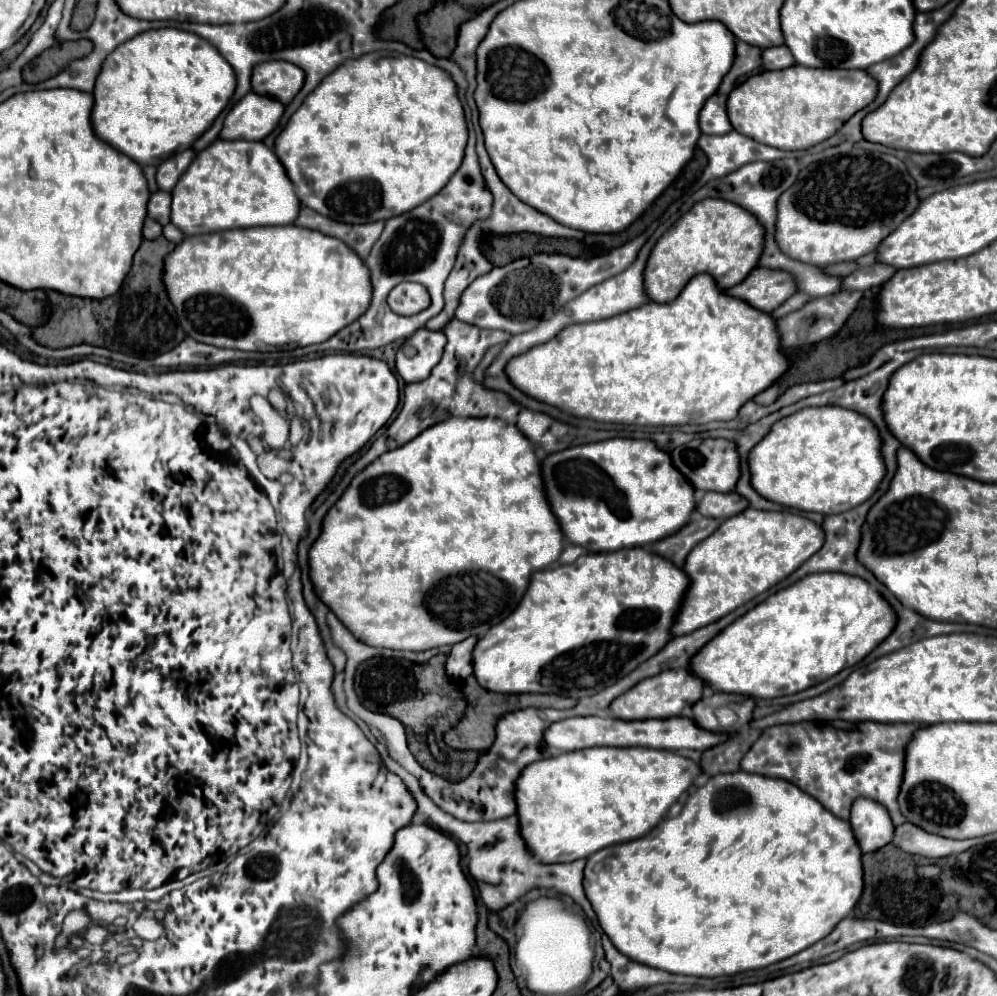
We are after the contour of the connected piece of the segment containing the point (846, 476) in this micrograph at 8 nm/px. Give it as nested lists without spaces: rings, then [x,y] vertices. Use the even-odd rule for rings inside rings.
[[[804,408],[776,424],[748,454],[750,484],[766,500],[786,508],[842,514],[866,502],[886,474],[874,424],[852,410]]]

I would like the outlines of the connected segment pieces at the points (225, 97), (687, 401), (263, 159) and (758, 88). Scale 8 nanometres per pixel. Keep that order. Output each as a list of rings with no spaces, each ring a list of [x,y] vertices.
[[[160,28],[138,34],[136,38],[120,44],[102,64],[94,84],[92,128],[106,144],[124,152],[140,166],[158,164],[154,158],[164,158],[186,150],[192,142],[210,128],[214,118],[226,108],[236,88],[232,66],[218,54],[218,50],[204,42],[200,36],[176,28]]]
[[[708,274],[694,276],[678,298],[668,304],[648,302],[606,320],[570,324],[556,338],[508,362],[508,378],[530,398],[576,418],[636,426],[684,426],[732,420],[746,400],[766,390],[786,370],[788,362],[780,354],[780,340],[770,314],[724,296]]]
[[[216,140],[196,154],[172,190],[170,222],[184,236],[250,226],[284,226],[298,216],[300,200],[276,154],[262,142]]]
[[[794,64],[744,80],[730,92],[726,112],[736,132],[760,144],[778,150],[806,150],[830,138],[854,112],[866,108],[876,92],[876,80],[864,70],[804,68]]]

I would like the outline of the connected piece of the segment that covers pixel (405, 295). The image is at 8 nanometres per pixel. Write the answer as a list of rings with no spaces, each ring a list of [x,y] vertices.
[[[398,284],[388,294],[388,306],[396,314],[416,314],[430,304],[428,290],[420,284]]]

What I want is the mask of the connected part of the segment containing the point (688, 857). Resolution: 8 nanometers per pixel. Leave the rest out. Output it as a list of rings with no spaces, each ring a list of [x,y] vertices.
[[[744,770],[712,776],[700,790],[694,790],[688,796],[688,802],[682,806],[678,816],[662,820],[646,836],[624,842],[624,844],[640,846],[640,848],[636,848],[636,850],[632,848],[630,852],[624,854],[624,864],[622,864],[620,874],[616,872],[618,864],[614,864],[616,846],[602,848],[602,850],[594,852],[592,856],[588,856],[586,868],[584,868],[586,898],[590,900],[602,930],[606,932],[610,942],[624,956],[628,956],[634,962],[644,962],[646,966],[654,966],[654,968],[670,972],[670,974],[716,978],[716,976],[732,976],[732,974],[746,972],[746,970],[766,968],[774,962],[786,960],[786,958],[806,950],[808,946],[816,944],[824,936],[828,936],[836,928],[836,924],[852,912],[852,908],[856,906],[856,902],[862,894],[862,886],[864,886],[862,862],[860,862],[862,850],[860,850],[860,846],[852,834],[852,828],[846,820],[832,816],[828,810],[824,810],[824,806],[820,806],[820,802],[816,802],[816,798],[812,798],[810,794],[804,794],[798,786],[792,786],[792,782],[784,782],[778,778],[766,778],[760,774],[748,774]]]

